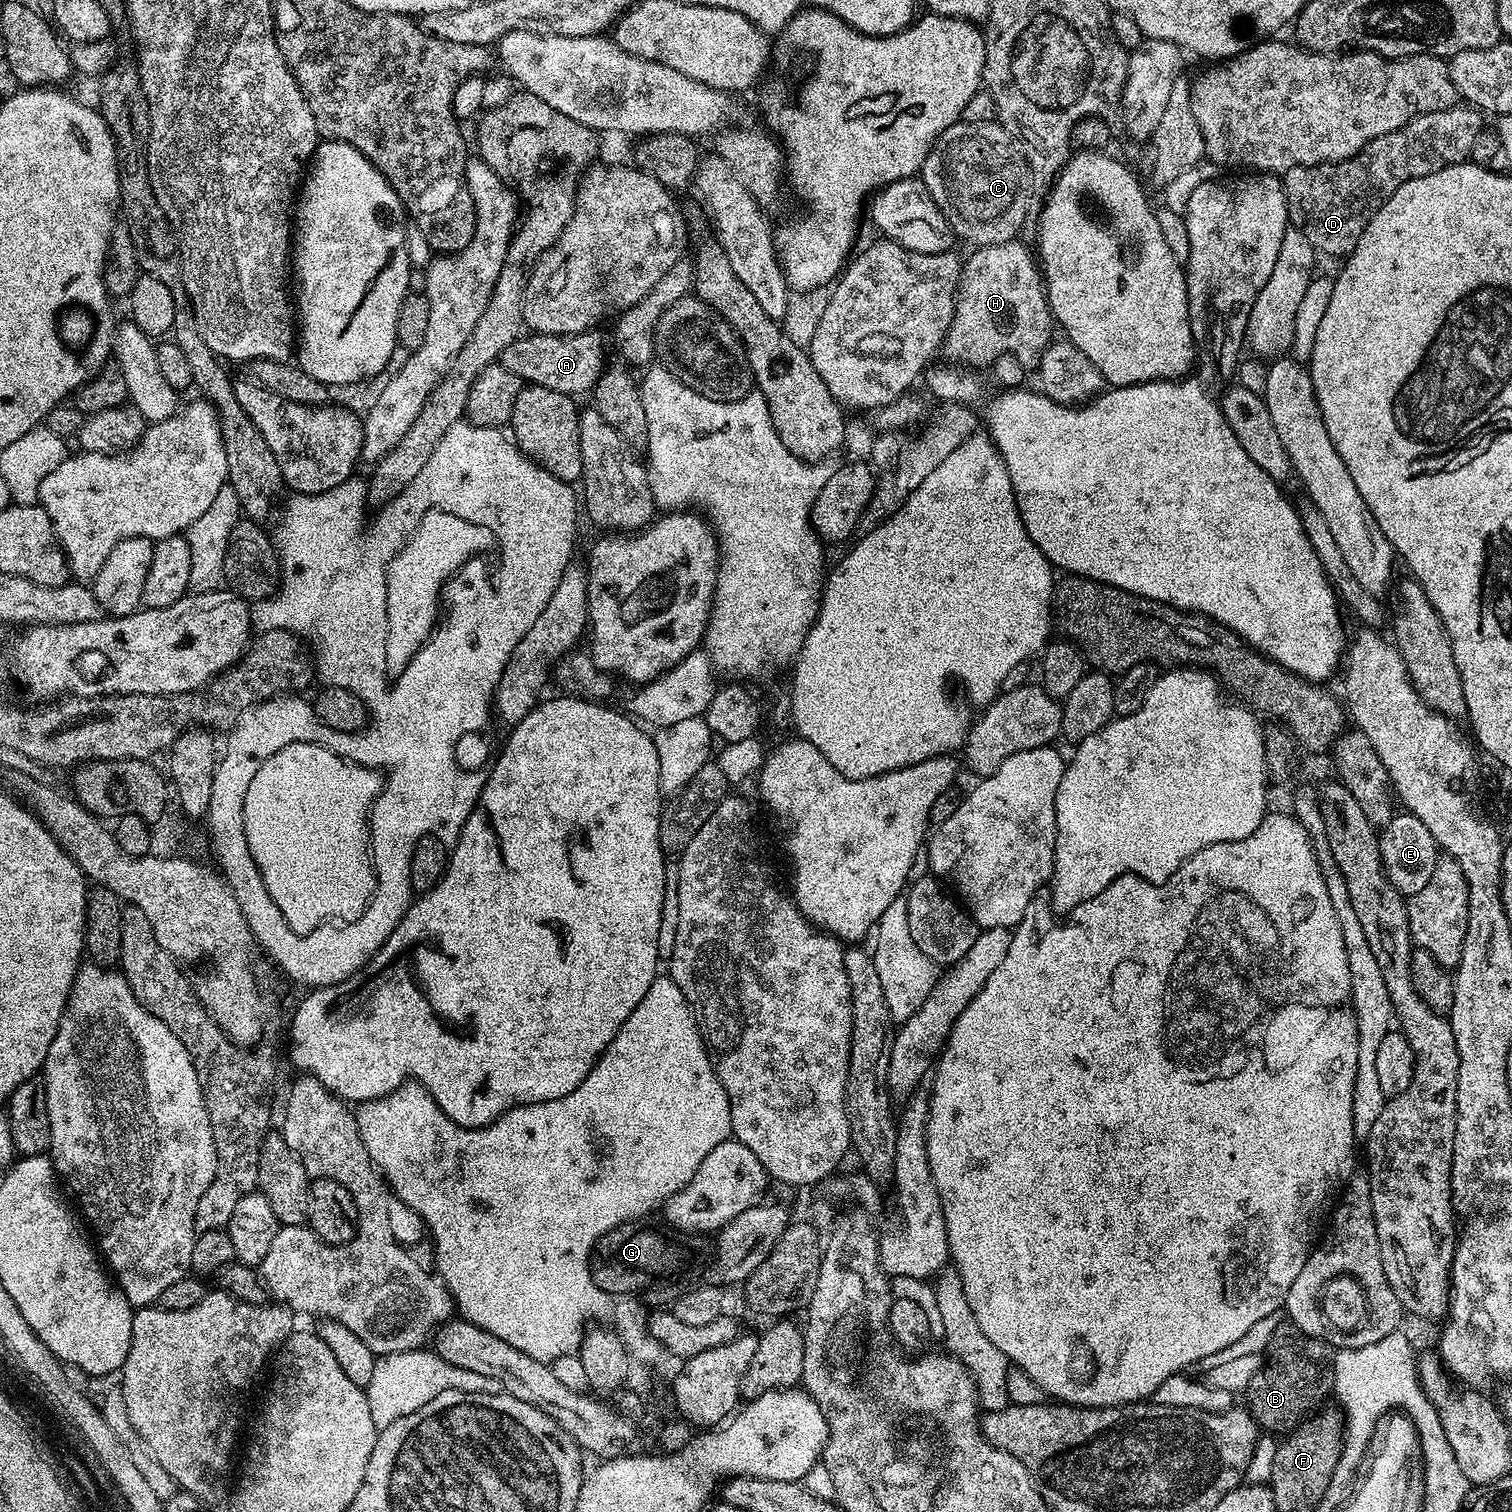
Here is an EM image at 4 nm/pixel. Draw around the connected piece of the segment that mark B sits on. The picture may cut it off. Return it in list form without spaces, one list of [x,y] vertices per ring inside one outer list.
[[[1281,1326],[1270,1338],[1267,1351],[1263,1353],[1261,1369],[1254,1375],[1246,1389],[1246,1397],[1248,1396],[1246,1410],[1255,1418],[1257,1429],[1268,1434],[1277,1434],[1276,1432],[1287,1434],[1293,1432],[1305,1418],[1313,1415],[1325,1403],[1323,1400],[1327,1396],[1329,1399],[1333,1395],[1333,1382],[1332,1356],[1320,1338],[1308,1336],[1292,1326]]]

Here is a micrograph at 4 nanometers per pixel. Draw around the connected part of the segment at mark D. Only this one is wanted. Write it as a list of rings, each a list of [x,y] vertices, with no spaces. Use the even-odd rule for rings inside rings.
[[[1475,106],[1451,107],[1415,116],[1406,126],[1374,138],[1361,152],[1336,164],[1294,166],[1283,173],[1289,225],[1305,236],[1317,253],[1347,257],[1370,218],[1398,186],[1468,160],[1478,134],[1485,131],[1485,117]]]

